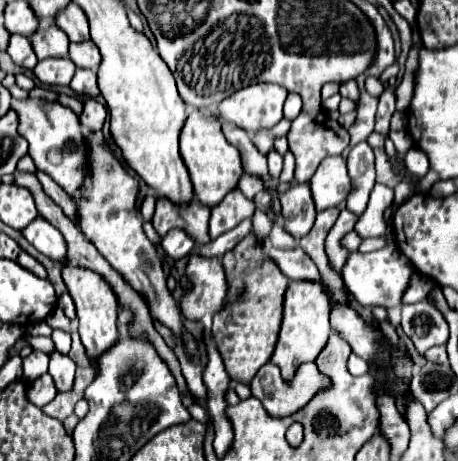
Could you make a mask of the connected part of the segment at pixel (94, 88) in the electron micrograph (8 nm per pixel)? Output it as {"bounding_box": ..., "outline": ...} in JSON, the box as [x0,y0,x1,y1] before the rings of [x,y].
{"bounding_box":[70,68,100,98],"outline":[[[78,68],[72,82],[70,82],[70,88],[76,92],[76,94],[82,94],[86,98],[96,98],[100,94],[98,90],[98,84],[96,84],[96,72],[94,70],[84,70],[84,68]]]}

